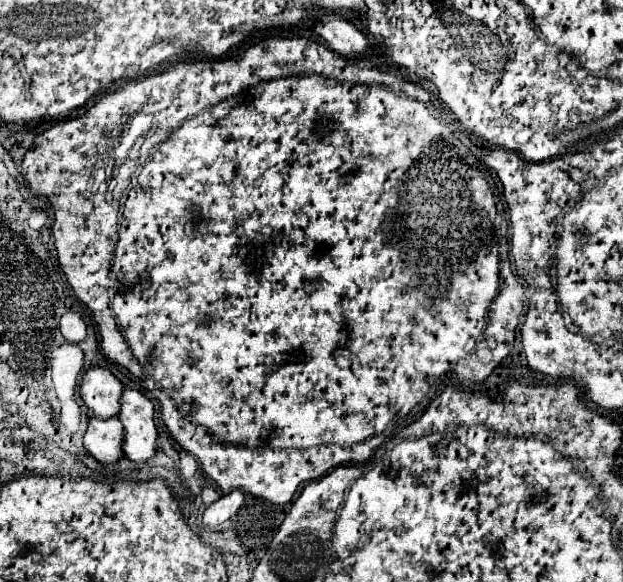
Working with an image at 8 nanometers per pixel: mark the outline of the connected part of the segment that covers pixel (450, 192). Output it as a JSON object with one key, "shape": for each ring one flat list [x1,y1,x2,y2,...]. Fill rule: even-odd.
{"shape":[[292,36,292,37,287,37,287,38,283,38,283,37,268,37,268,38,266,38,266,39,264,39,264,40,262,40,262,41,261,41,261,42,259,42,259,43,257,43,257,45,253,45,253,47,249,47,249,49,247,49,247,51,245,51,245,53,243,53,243,55,241,55,241,57,239,57,239,59,223,59,223,61,205,61,205,63,191,63,191,65,187,65,187,63,179,63,179,65,175,65,175,67,169,67,169,69,167,69,167,71,165,71,165,73,157,73,157,74,153,74,153,75,151,75,151,76,149,76,149,77,147,77,147,78,145,78,145,79,143,79,143,80,141,80,141,81,130,81,130,82,127,82,127,85,125,85,125,87,121,87,121,89,117,89,117,91,115,91,115,93,111,93,111,94,109,94,109,95,107,95,107,97,103,97,103,99,101,99,101,101,99,101,99,103,95,103,95,105,93,105,93,107,91,107,91,109,89,109,89,111,85,111,85,113,83,113,83,115,81,115,81,117,75,117,75,119,69,119,69,121,61,121,61,123,57,123,57,125,53,125,53,127,51,127,51,129,47,129,47,131,45,131,45,133,41,133,41,135,37,135,37,137,35,137,35,143,33,143,33,147,31,147,31,149,29,149,29,151,27,151,27,153,25,153,25,157,23,157,23,163,21,163,21,169,23,169,23,179,25,179,25,183,27,183,27,189,29,189,29,191,33,191,33,193,35,193,35,195,39,195,39,197,45,197,45,199,47,199,47,201,49,201,49,205,51,205,51,209,53,209,53,225,51,225,51,235,53,235,53,239,55,239,55,249,57,249,57,257,59,257,59,263,61,263,61,267,63,267,63,273,65,273,65,277,67,277,67,281,69,281,69,285,71,285,71,287,73,287,73,291,75,291,75,297,77,297,77,299,79,299,79,301,83,301,83,303,85,303,85,305,87,305,87,307,89,307,89,309,91,309,91,313,93,313,93,319,95,319,95,323,97,323,97,327,99,327,99,333,101,333,101,349,103,349,103,353,105,353,105,355,107,355,107,357,109,357,109,359,111,359,111,361,113,361,113,363,119,363,119,365,123,365,123,367,125,367,125,369,127,369,127,371,129,371,129,373,133,373,133,375,135,375,135,377,138,377,138,378,139,378,139,379,140,379,140,380,141,380,141,381,143,381,143,383,144,383,144,385,145,385,145,387,146,387,146,389,147,389,147,391,148,391,148,392,149,392,149,393,150,393,150,394,151,394,151,396,152,396,152,397,153,397,153,398,155,398,155,399,156,399,156,400,157,400,157,401,158,401,158,402,159,402,159,403,160,403,160,406,161,406,161,416,163,416,163,423,165,423,165,425,167,425,167,429,169,429,169,433,171,433,171,435,173,435,173,439,175,439,175,441,177,441,177,443,179,443,179,445,181,445,181,447,183,447,183,449,185,449,185,451,189,451,189,453,191,453,191,455,193,455,193,457,195,457,195,459,197,459,197,461,199,461,199,463,201,463,201,467,203,467,203,471,205,471,205,473,207,473,207,475,209,475,209,477,211,477,211,479,213,479,213,481,215,481,215,483,217,483,217,485,219,485,219,487,221,487,221,489,223,489,223,491,225,491,225,493,229,493,229,491,231,491,231,489,243,489,243,491,249,491,249,493,251,493,251,495,253,495,253,497,261,497,261,499,265,499,265,501,269,501,269,503,277,503,277,505,283,505,283,503,289,503,289,501,291,501,291,499,293,499,293,495,295,495,295,491,297,491,297,487,299,487,299,485,301,485,301,483,305,483,305,481,313,481,313,479,319,479,319,477,323,477,323,475,325,475,325,473,327,473,327,471,329,471,329,469,333,469,333,467,337,467,337,465,341,465,341,463,365,463,365,459,369,459,369,443,365,443,365,445,363,445,363,442,364,442,364,441,366,441,366,440,367,440,367,439,368,439,368,438,370,438,370,437,373,437,373,436,375,436,375,435,378,435,378,434,381,434,381,433,383,433,383,432,384,432,384,431,385,431,385,430,386,430,386,428,387,428,387,423,389,423,389,421,391,421,391,419,393,419,393,417,403,417,403,415,407,415,407,413,409,413,409,411,411,411,411,409,413,409,413,407,415,407,415,405,417,405,417,403,419,403,419,401,421,401,421,399,423,399,423,395,425,395,425,393,427,393,427,391,429,391,429,389,431,389,431,385,433,385,433,383,435,383,435,381,437,381,437,379,439,379,439,377,441,377,441,375,445,375,445,373,447,373,447,371,449,371,449,369,451,369,451,367,453,367,453,365,455,365,455,363,467,363,467,365,465,365,465,369,461,369,461,371,459,371,459,373,457,373,457,379,459,379,459,385,463,385,463,387,469,387,469,389,473,389,473,387,475,387,475,385,479,385,479,383,483,383,483,381,485,381,485,377,489,377,489,373,491,373,491,371,493,371,493,369,495,369,495,367,497,367,497,365,499,365,499,363,501,363,501,361,503,361,503,359,505,359,505,357,507,357,507,355,509,355,509,351,511,351,511,347,513,347,513,341,515,341,515,329,517,329,517,325,519,325,519,323,521,323,521,315,523,315,523,305,525,305,525,301,527,301,527,297,525,297,525,287,523,287,523,283,521,283,521,277,518,277,518,276,517,276,517,275,514,275,514,274,513,274,513,272,512,272,512,271,511,271,511,262,510,262,510,260,509,260,509,251,510,251,510,242,509,242,509,240,508,240,508,238,507,238,507,234,506,234,506,233,505,233,505,235,501,235,501,223,503,223,503,217,505,217,505,203,503,203,503,191,501,191,501,183,499,183,499,181,497,181,497,177,495,177,495,173,493,173,493,171,491,171,491,169,489,169,489,167,487,167,487,165,485,165,485,161,483,161,483,157,481,157,481,149,479,149,479,147,475,147,475,145,473,145,473,143,471,143,471,139,469,139,469,135,467,135,467,133,465,133,465,131,463,131,463,129,461,129,461,125,459,125,459,121,439,121,439,119,435,119,435,117,433,117,433,115,431,115,431,113,429,113,429,111,427,111,427,107,425,107,425,105,423,105,423,103,419,103,419,101,413,101,413,99,407,99,407,97,401,97,401,95,397,95,397,93,393,93,393,91,387,91,387,89,381,89,381,87,371,87,371,85,373,85,373,83,375,83,375,85,383,85,383,87,389,87,389,89,391,89,391,85,395,85,395,83,397,83,397,79,395,79,395,77,391,77,391,75,385,75,385,73,381,73,381,71,379,71,379,69,375,69,375,67,373,67,373,65,371,65,371,63,369,63,369,61,357,61,357,63,349,63,349,61,345,61,345,59,343,59,343,57,339,57,339,55,335,55,335,53,333,53,333,51,331,51,331,49,325,49,325,45,321,45,321,43,315,43,315,41,311,41,311,39,307,39,307,38,305,38,305,37,303,37,303,36],[167,99,177,99,177,107,193,107,193,115,195,115,195,117,191,117,191,115,183,115,183,119,179,119,179,115,175,115,175,111,167,111,167,107,169,107,169,105,167,105],[147,103,157,103,157,107,153,107,153,109,155,109,155,117,151,117,151,115,149,115,149,123,151,123,151,125,149,125,149,135,147,135,147,133,143,133,143,135,135,135,135,133,131,133,131,125,133,125,133,121,135,121,135,117,137,117,137,113,139,113,139,109,143,109,143,105,147,105],[145,135,147,135,147,139,149,139,149,141,151,141,151,143,149,143,149,141,145,141,145,143,137,143,137,139,143,139,143,137,145,137],[157,143,161,143,161,145,159,145,159,149,157,149,157,151,155,151,155,153,153,153,153,155,151,155,151,159,149,159,149,153,151,153,151,149,153,149,153,147,155,147,155,145,157,145],[95,171,105,171,105,175,103,175,103,177,101,177,101,179,97,179,97,177,95,177],[89,177,91,177,91,179,93,179,93,181,95,181,95,185,93,185,93,189,87,189,87,187,85,187,85,185,87,185,87,181,89,181]]}

